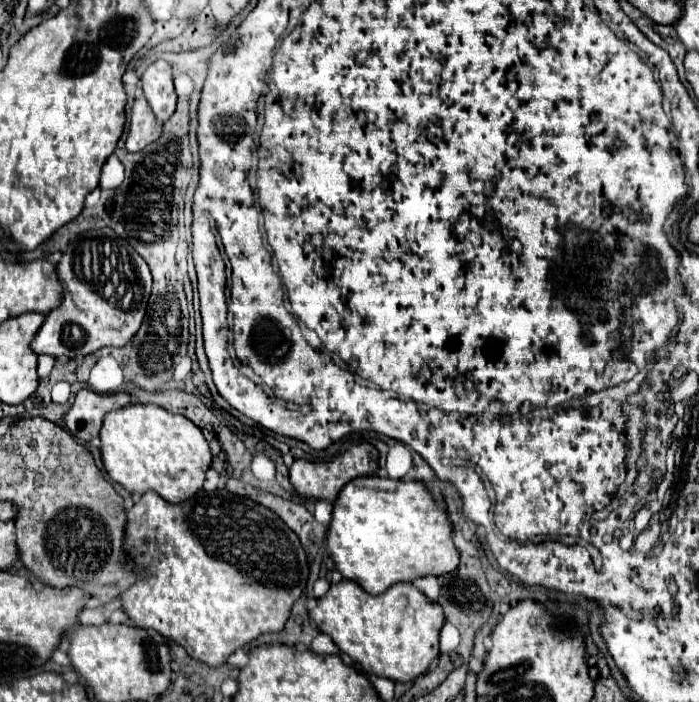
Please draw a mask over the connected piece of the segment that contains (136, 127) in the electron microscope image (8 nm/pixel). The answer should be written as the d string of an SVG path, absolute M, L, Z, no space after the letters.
M138 97L130 111L130 129L126 139L126 149L130 153L142 151L146 145L156 141L162 133L162 125L158 125L148 101L144 97Z

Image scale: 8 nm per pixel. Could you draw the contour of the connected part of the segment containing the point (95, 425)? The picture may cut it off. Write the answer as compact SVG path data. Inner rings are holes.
M80 389L76 393L72 407L64 413L62 421L76 439L80 439L82 443L88 443L94 437L98 437L104 415L108 411L114 411L114 407L124 407L128 403L130 403L128 393L100 395L90 389Z

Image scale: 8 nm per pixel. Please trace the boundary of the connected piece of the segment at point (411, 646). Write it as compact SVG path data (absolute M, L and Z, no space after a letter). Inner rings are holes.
M340 581L336 585L330 585L328 593L318 599L318 605L310 611L310 619L322 633L332 637L340 653L358 661L366 673L404 683L416 679L418 675L424 675L430 661L438 655L438 633L444 623L444 611L438 603L426 599L426 595L420 593L412 583L396 583L380 595L370 595L354 581Z

